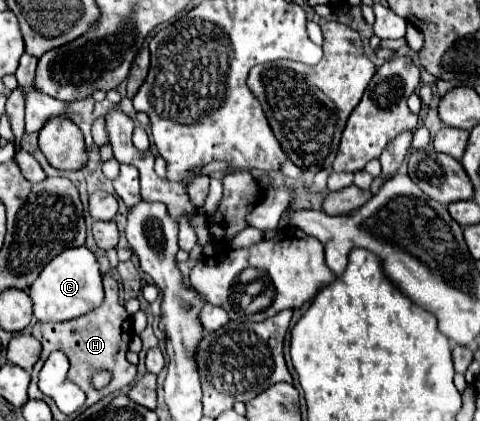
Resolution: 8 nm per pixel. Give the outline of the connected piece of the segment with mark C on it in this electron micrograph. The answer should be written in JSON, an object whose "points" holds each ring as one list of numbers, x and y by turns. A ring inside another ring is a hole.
{"points":[[88,247,66,249,54,257,30,287,34,317,38,321,68,321,96,309,104,299,102,273,94,253]]}

